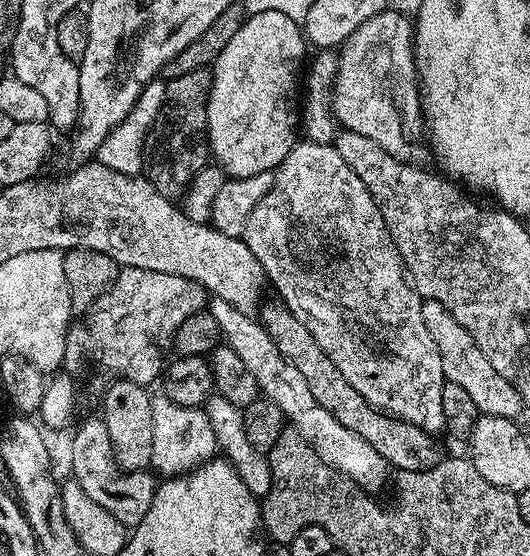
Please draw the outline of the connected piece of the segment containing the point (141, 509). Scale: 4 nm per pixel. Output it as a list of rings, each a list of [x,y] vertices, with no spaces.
[[[102,417],[87,418],[75,430],[71,438],[71,470],[73,480],[85,488],[90,496],[105,512],[117,516],[121,524],[134,528],[145,520],[149,504],[155,499],[157,478],[147,470],[122,470],[113,456],[113,446],[109,444],[109,428],[105,428]]]

